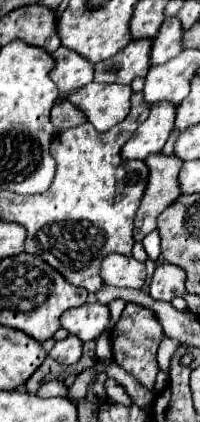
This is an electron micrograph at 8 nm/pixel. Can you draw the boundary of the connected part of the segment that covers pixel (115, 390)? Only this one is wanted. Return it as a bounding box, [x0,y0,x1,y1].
[106,378,134,404]

